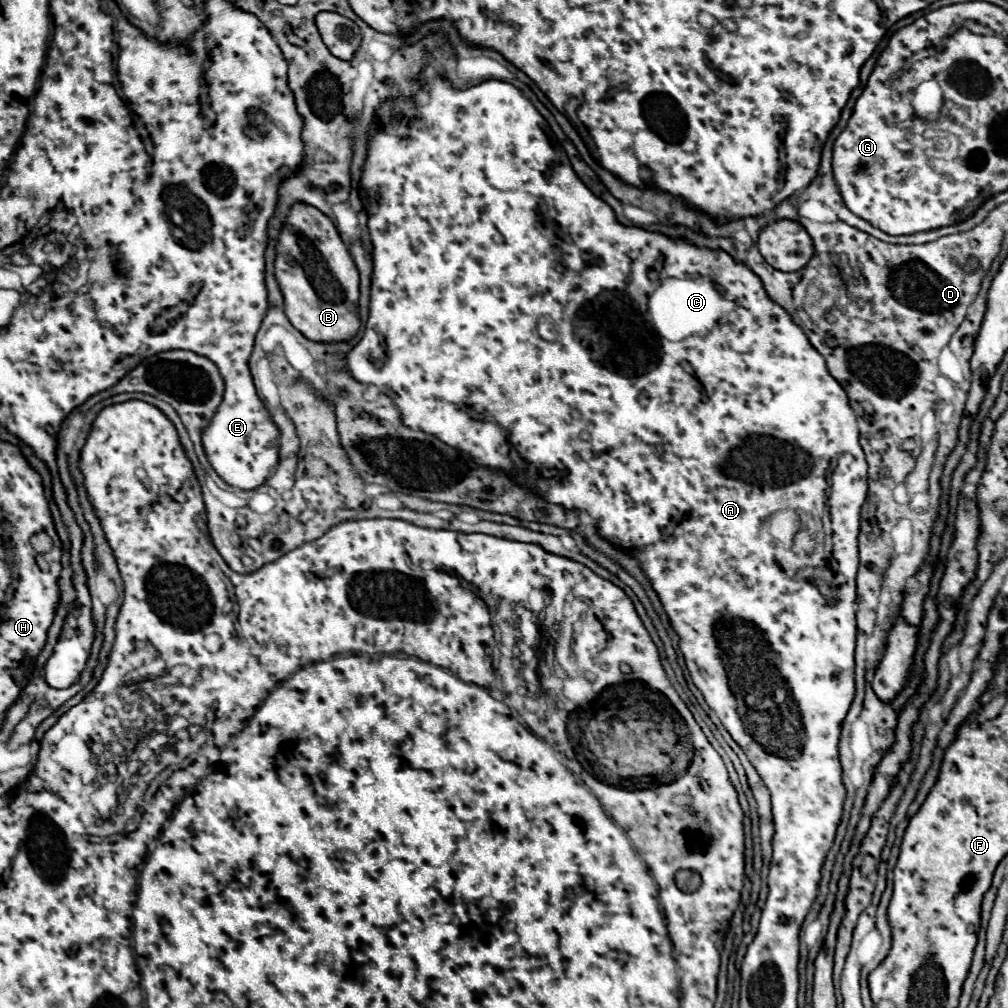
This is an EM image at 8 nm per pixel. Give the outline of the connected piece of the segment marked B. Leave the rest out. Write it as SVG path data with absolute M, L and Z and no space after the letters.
M294 203L280 229L274 257L274 275L284 295L290 323L312 341L348 341L360 327L358 269L336 225L320 209Z

